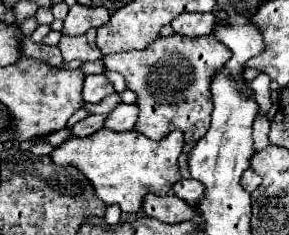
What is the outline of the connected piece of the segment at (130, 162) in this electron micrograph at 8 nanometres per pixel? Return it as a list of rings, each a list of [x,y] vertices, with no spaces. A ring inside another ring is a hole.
[[[101,129],[83,139],[67,139],[51,153],[51,159],[57,165],[75,165],[93,183],[97,197],[107,205],[117,203],[121,211],[137,213],[147,193],[167,195],[171,191],[171,185],[181,179],[177,157],[183,145],[185,141],[181,131],[171,131],[169,135],[165,135],[165,139],[151,141],[135,129],[121,133]]]

